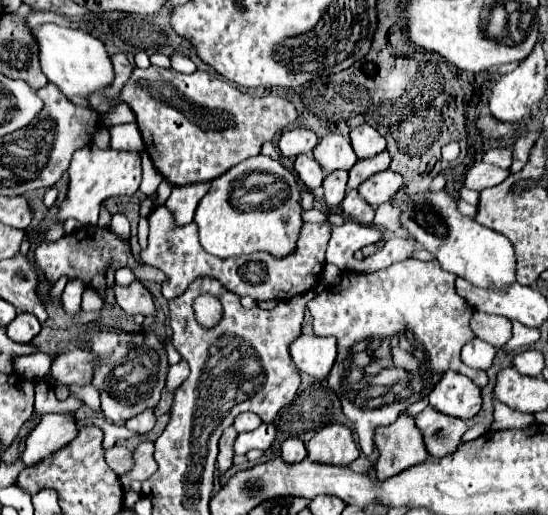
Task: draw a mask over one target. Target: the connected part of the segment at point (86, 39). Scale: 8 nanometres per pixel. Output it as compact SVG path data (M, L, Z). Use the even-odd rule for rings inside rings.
M45 23L33 31L39 41L41 69L47 75L47 79L61 89L65 97L71 99L77 95L81 99L89 99L95 91L107 89L115 79L113 63L105 45L91 33L85 33L81 29L71 29L71 27L59 27L53 23Z

